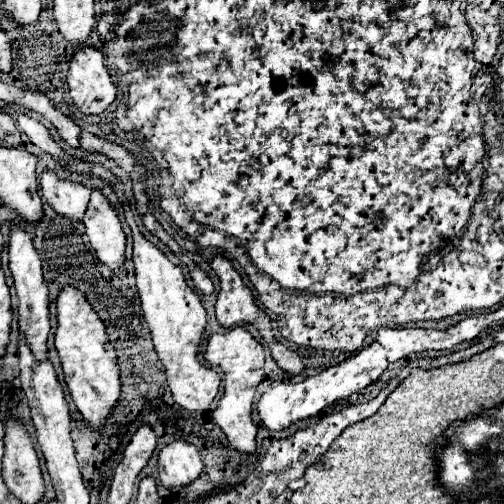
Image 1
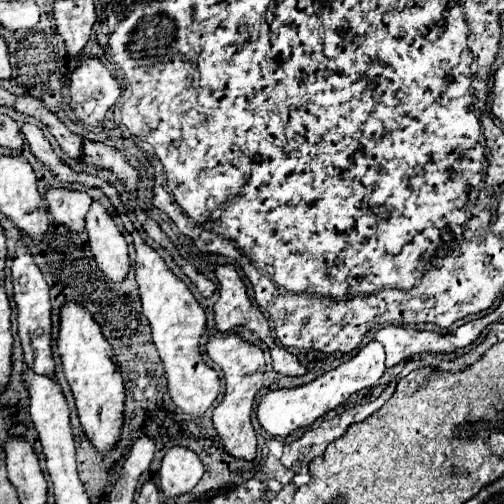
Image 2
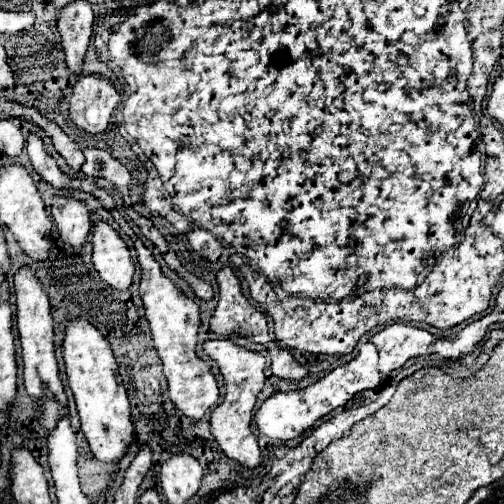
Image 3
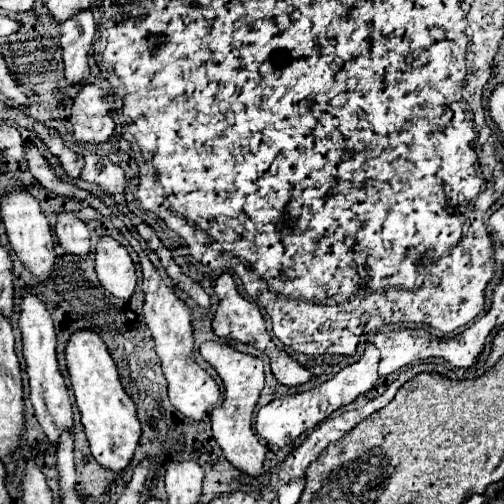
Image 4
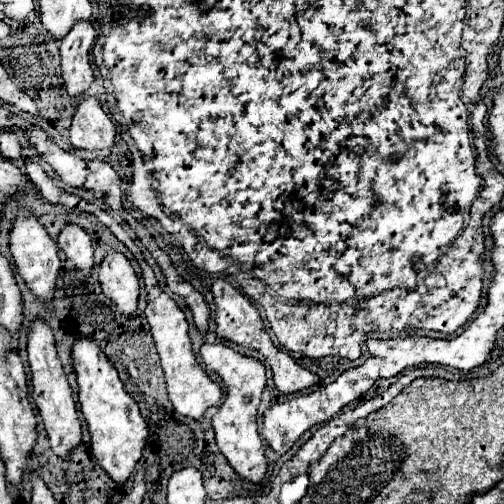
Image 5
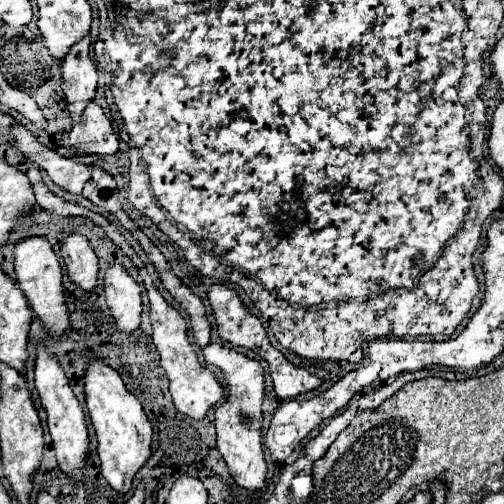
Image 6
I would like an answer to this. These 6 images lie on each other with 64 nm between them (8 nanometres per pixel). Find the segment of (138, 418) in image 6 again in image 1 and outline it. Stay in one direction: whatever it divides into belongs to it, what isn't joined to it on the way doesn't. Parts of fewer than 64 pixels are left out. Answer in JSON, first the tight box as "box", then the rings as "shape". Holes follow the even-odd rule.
{"box":[56,286,120,426],"shape":[[[64,286],[56,298],[58,328],[56,328],[56,350],[60,354],[66,386],[80,414],[90,426],[102,426],[104,418],[118,402],[120,394],[120,370],[112,342],[108,340],[106,326],[86,300],[86,294],[76,286]]]}

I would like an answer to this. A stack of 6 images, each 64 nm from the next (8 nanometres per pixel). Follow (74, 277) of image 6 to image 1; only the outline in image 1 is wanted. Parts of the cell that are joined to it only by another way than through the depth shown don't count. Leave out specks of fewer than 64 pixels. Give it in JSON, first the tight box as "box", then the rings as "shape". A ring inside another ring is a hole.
{"box":[40,168,90,220],"shape":[[[46,168],[40,174],[40,192],[44,200],[58,214],[70,216],[74,220],[82,220],[88,200],[90,200],[90,190],[84,184],[64,180],[50,168]]]}

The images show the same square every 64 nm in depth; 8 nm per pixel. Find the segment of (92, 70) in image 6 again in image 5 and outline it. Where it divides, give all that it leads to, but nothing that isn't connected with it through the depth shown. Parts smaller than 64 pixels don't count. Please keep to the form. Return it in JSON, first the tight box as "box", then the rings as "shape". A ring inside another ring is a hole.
{"box":[60,20,96,98],"shape":[[[80,20],[70,28],[64,40],[60,40],[62,42],[60,44],[62,78],[72,98],[78,94],[84,94],[94,80],[94,74],[90,68],[90,56],[88,56],[94,44],[94,38],[96,38],[96,30],[92,22]]]}

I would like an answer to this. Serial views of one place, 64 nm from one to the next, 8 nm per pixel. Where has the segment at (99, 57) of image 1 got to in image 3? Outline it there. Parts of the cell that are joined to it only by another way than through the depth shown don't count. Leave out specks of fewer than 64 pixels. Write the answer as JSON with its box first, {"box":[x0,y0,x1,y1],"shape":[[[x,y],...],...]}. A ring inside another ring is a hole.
{"box":[70,74,120,132],"shape":[[[80,74],[70,100],[70,118],[80,130],[102,132],[108,126],[110,114],[120,104],[120,94],[112,80],[102,74]]]}

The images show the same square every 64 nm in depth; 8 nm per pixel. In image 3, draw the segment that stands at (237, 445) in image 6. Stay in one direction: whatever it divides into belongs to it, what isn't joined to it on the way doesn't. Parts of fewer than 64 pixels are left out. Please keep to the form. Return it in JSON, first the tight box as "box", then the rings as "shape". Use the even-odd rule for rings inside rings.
{"box":[204,338,264,468],"shape":[[[218,338],[218,340],[206,340],[204,342],[204,352],[218,362],[218,368],[224,376],[224,386],[226,386],[226,394],[224,394],[224,402],[212,412],[210,416],[210,424],[212,424],[212,434],[218,440],[220,448],[224,450],[224,454],[232,460],[238,460],[240,464],[254,468],[260,464],[260,448],[258,448],[258,440],[252,434],[250,428],[250,420],[252,420],[252,408],[256,404],[256,396],[264,386],[264,356],[260,352],[252,352],[246,350],[244,346],[234,344],[228,338]]]}

